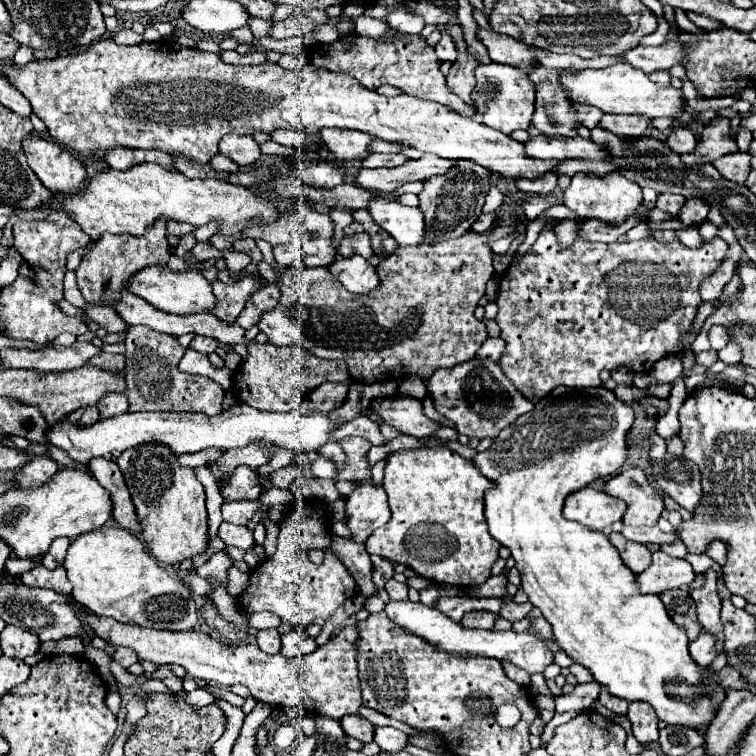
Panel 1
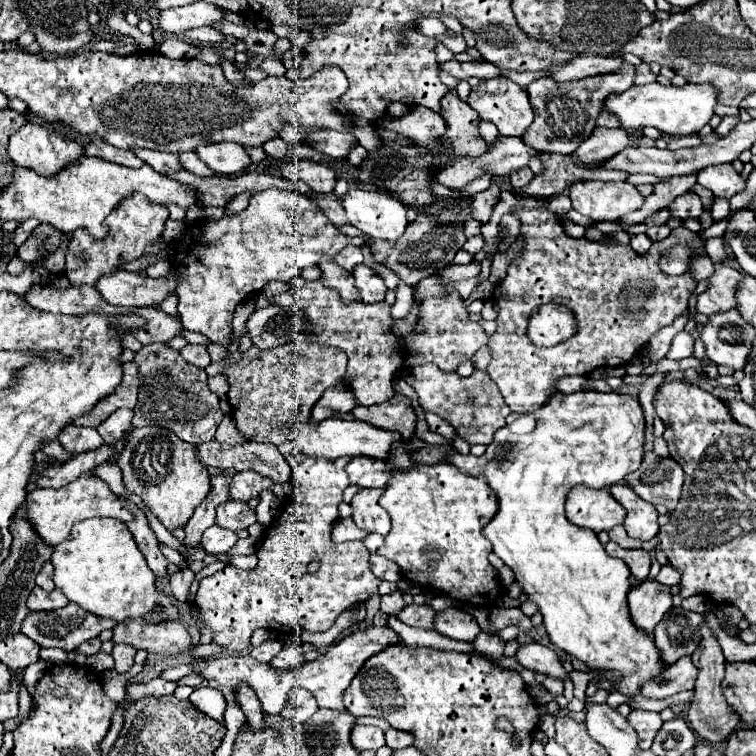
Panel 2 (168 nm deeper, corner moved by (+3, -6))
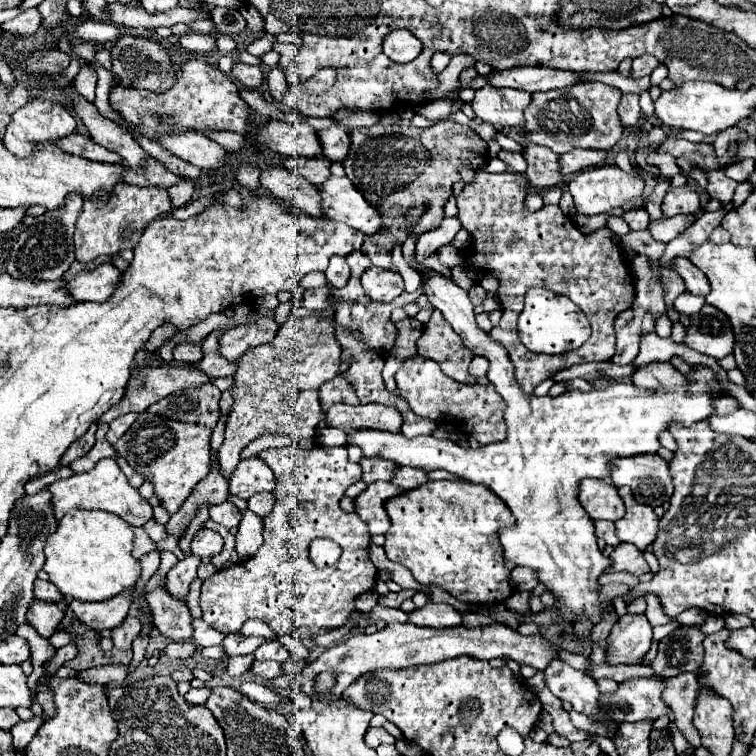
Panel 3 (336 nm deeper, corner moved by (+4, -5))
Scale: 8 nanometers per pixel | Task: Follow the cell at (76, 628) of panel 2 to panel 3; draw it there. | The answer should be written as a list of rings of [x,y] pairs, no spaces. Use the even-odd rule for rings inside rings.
[[[124,591],[104,603],[82,603],[74,599],[70,601],[70,609],[74,621],[84,623],[92,631],[102,631],[118,627],[122,619],[128,615],[130,603],[132,603],[132,591]]]

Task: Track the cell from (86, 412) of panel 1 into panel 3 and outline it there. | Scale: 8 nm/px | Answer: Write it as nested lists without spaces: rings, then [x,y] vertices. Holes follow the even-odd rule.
[[[92,423],[92,427],[90,427],[90,429],[88,429],[80,439],[76,439],[76,443],[72,443],[72,447],[68,447],[68,451],[66,451],[66,453],[62,455],[62,459],[60,459],[60,465],[70,465],[72,461],[84,457],[84,455],[92,449],[96,429],[98,429],[98,425]]]

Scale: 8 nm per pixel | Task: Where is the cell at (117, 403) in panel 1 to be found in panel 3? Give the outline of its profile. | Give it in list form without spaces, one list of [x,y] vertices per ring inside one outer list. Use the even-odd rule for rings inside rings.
[[[126,413],[126,415],[122,415],[122,417],[118,417],[118,419],[114,419],[112,423],[110,423],[110,429],[108,429],[108,433],[106,433],[106,439],[110,441],[110,443],[116,443],[126,431],[128,431],[128,427],[136,421],[136,413]]]

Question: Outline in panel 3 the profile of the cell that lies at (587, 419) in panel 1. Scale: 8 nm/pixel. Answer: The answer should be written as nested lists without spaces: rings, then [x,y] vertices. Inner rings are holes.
[[[418,267],[418,273],[422,273],[422,281],[426,287],[426,295],[430,303],[442,311],[444,319],[452,323],[454,331],[464,339],[464,343],[470,347],[472,353],[482,355],[490,361],[488,379],[496,385],[496,391],[506,401],[504,419],[508,425],[506,439],[500,443],[488,443],[478,449],[460,447],[454,441],[448,439],[436,439],[432,435],[418,435],[416,439],[408,439],[402,433],[392,431],[352,431],[348,433],[348,447],[356,445],[362,449],[364,457],[382,457],[388,461],[394,461],[396,465],[408,465],[424,471],[434,469],[446,469],[462,479],[470,479],[472,483],[482,483],[488,489],[492,489],[512,511],[516,523],[512,527],[504,527],[498,531],[498,539],[504,549],[504,559],[512,561],[514,565],[530,567],[538,575],[538,583],[546,587],[548,593],[556,599],[556,613],[564,623],[578,623],[578,619],[602,619],[610,613],[610,603],[600,603],[600,577],[608,571],[608,559],[602,555],[596,543],[596,531],[594,523],[586,513],[582,513],[582,507],[578,503],[578,483],[584,477],[598,477],[606,479],[606,463],[618,457],[632,457],[632,455],[644,455],[644,453],[656,453],[660,449],[658,433],[664,431],[672,421],[682,421],[682,425],[692,425],[696,421],[708,419],[712,415],[712,403],[710,403],[710,391],[712,393],[724,393],[722,385],[716,379],[716,373],[706,365],[696,365],[696,371],[688,375],[688,385],[674,387],[674,389],[658,389],[658,391],[646,391],[638,389],[636,385],[628,383],[616,383],[604,391],[566,391],[558,397],[536,397],[536,395],[524,395],[514,379],[514,367],[508,359],[508,353],[500,343],[494,343],[488,333],[480,331],[474,321],[474,307],[468,299],[468,293],[460,289],[452,279],[446,279],[444,275]]]

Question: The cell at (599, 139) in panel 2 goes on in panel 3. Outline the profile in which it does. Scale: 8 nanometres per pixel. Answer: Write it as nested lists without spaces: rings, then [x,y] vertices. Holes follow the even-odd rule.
[[[576,149],[576,151],[568,151],[562,155],[560,159],[560,167],[564,175],[588,169],[588,167],[598,167],[608,163],[606,159],[610,157],[612,151],[584,151],[584,149]]]

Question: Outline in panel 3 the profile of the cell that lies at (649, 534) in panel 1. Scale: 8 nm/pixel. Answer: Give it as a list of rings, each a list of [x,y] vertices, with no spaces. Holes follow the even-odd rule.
[[[598,521],[598,523],[594,523],[594,525],[596,525],[596,535],[598,535],[600,539],[604,539],[606,545],[618,545],[618,543],[620,543],[620,539],[614,535],[614,533],[616,533],[614,523]]]

